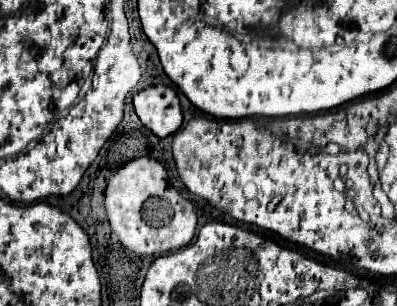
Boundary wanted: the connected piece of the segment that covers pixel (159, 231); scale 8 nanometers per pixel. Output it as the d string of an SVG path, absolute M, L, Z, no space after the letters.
M140 156L120 166L108 180L104 208L120 244L138 256L162 254L184 248L196 232L192 204L168 184L168 172L156 158Z

